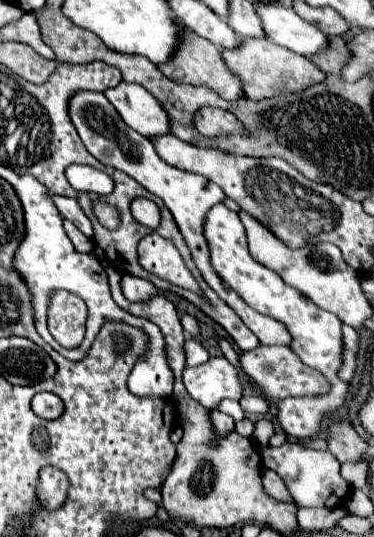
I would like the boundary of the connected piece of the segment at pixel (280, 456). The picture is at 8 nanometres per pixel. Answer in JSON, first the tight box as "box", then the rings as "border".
{"box":[261,443,349,507],"border":[[[283,443],[277,449],[265,447],[261,451],[263,465],[267,469],[277,471],[277,475],[285,481],[289,493],[297,501],[299,507],[337,507],[343,505],[349,495],[349,483],[339,473],[339,461],[329,451],[311,451],[299,443]]]}

